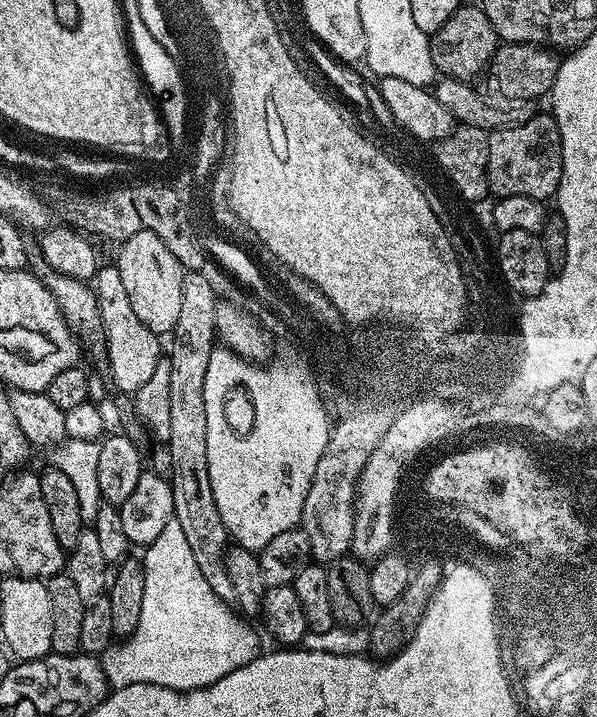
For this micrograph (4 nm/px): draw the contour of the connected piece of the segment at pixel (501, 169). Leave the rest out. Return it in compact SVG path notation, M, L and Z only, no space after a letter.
M542 112L525 124L493 127L488 133L488 142L488 191L492 196L525 196L543 202L555 197L564 167L560 131L554 116Z

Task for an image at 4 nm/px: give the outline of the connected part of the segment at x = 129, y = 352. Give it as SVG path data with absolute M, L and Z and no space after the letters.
M115 263L97 267L95 276L90 281L95 293L98 308L102 314L104 336L108 346L107 365L114 372L115 382L130 394L135 394L142 387L150 374L154 374L154 366L162 359L160 352L161 337L151 332L142 322L138 322L138 314L134 314L134 306L130 306L130 297L122 286L122 274Z

